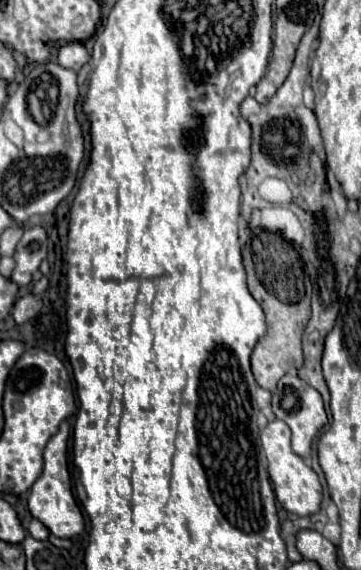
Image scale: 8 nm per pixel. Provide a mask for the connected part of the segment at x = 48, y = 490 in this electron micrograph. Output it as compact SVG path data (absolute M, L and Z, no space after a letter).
M64 421L59 432L49 440L45 448L45 466L39 476L39 480L33 484L31 494L29 494L29 512L33 518L45 524L45 528L55 534L57 538L73 538L83 532L85 522L83 522L83 511L78 502L73 498L71 490L71 476L69 476L69 464L67 464L67 438L71 434L71 426L68 421Z

